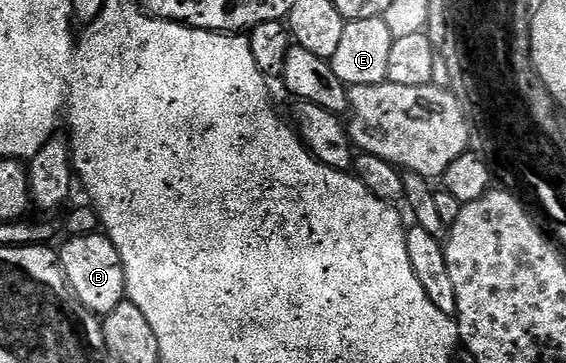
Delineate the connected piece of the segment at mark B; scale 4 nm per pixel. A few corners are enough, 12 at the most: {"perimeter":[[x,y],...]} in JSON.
{"perimeter":[[105,233],[75,235],[60,258],[75,297],[99,317],[128,295]]}

